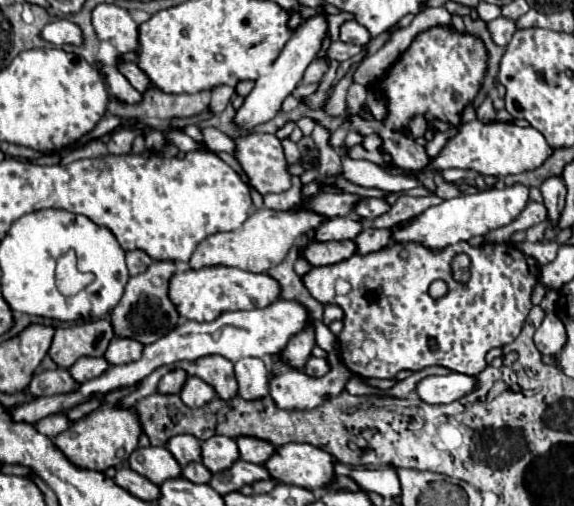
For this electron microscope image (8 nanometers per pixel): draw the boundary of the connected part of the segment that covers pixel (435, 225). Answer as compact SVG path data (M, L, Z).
M513 185L505 189L491 189L473 195L461 195L455 199L445 199L443 203L419 213L419 217L407 221L407 225L399 225L399 229L391 229L391 241L421 243L431 251L439 251L459 241L469 241L471 237L487 235L493 229L509 225L525 209L527 203L529 203L529 189L525 185Z

